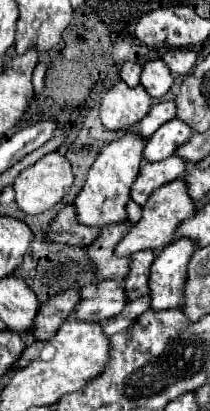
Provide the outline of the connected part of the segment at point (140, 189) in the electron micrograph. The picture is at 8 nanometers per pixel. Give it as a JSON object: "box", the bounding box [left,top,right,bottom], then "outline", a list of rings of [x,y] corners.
{"box":[131,155,187,205],"outline":[[[171,155],[169,159],[163,159],[163,161],[157,161],[157,163],[149,163],[149,161],[143,163],[143,167],[139,171],[139,177],[133,183],[131,199],[137,205],[147,203],[149,195],[157,187],[183,177],[185,167],[187,167],[187,163],[185,163],[185,159],[179,159],[179,155]]]}

